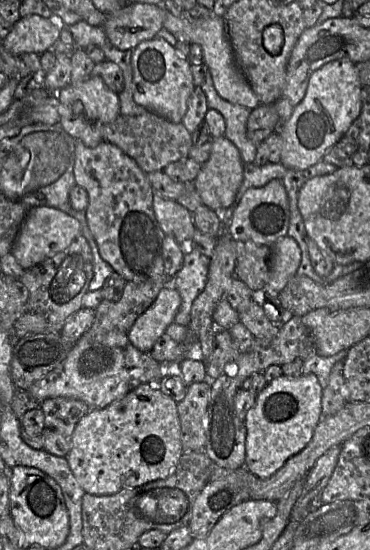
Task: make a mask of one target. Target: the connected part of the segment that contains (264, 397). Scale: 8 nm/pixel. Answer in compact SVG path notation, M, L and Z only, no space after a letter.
M314 374L299 377L282 375L266 385L248 411L245 467L257 478L269 478L312 439L321 419L323 389Z

